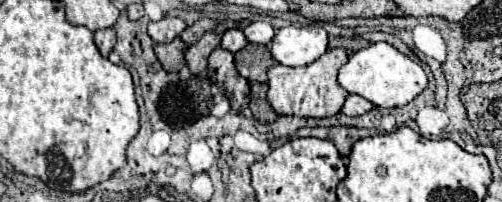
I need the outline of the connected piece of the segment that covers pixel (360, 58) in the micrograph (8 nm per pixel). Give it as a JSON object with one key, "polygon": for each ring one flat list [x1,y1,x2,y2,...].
{"polygon":[[372,43,370,47,360,49,348,59,348,63,338,73,338,83,348,93,368,99,374,107,392,109,392,107,402,107,410,103,416,95,420,95,428,87,428,77,418,63,396,51,392,45]]}

